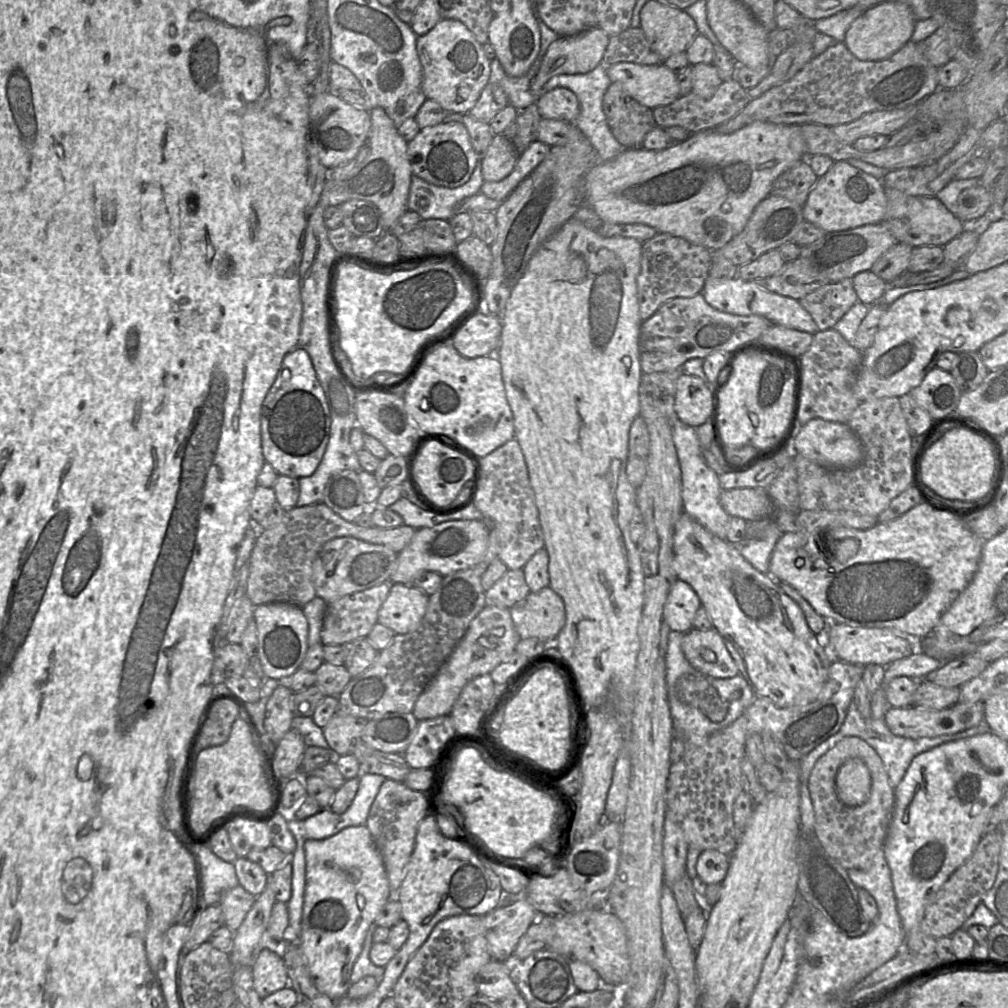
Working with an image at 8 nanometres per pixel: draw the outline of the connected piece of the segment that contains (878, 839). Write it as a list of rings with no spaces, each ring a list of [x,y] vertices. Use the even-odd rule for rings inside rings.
[[[845,737],[815,763],[808,781],[814,809],[815,831],[826,852],[845,869],[867,871],[876,853],[883,848],[894,808],[894,788],[890,785],[881,758],[866,742],[857,737]],[[849,759],[861,759],[871,775],[871,791],[867,801],[855,807],[843,804],[836,791],[836,775]]]

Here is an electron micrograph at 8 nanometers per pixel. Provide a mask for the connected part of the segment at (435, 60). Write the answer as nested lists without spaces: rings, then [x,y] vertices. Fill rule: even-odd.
[[[442,18],[428,33],[417,38],[416,49],[423,69],[421,89],[426,98],[438,102],[448,113],[468,113],[491,73],[491,61],[472,32],[458,20]]]

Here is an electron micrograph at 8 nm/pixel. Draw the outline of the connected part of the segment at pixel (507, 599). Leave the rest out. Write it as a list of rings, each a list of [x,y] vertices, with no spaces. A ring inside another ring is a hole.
[[[522,569],[507,572],[485,592],[485,603],[487,606],[496,606],[510,609],[521,602],[530,589],[526,584]]]

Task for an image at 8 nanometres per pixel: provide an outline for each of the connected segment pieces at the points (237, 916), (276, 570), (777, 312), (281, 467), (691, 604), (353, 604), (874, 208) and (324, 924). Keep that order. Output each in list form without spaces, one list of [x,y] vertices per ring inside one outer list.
[[[240,884],[226,891],[219,905],[224,914],[224,925],[235,932],[255,903],[256,897]]]
[[[322,502],[295,506],[285,511],[278,524],[267,529],[258,527],[258,537],[249,558],[246,596],[254,606],[288,603],[303,607],[317,596],[312,580],[313,563],[326,542],[339,537],[353,537],[384,545],[399,553],[408,545],[415,532],[415,528],[405,524],[394,528],[364,528],[344,520]]]
[[[707,277],[702,295],[706,302],[715,309],[736,315],[761,315],[773,324],[815,334],[818,330],[811,315],[802,307],[799,300],[770,292],[753,281],[746,281],[739,277],[721,280]]]
[[[296,347],[291,350],[282,361],[282,365],[280,370],[277,374],[277,377],[269,389],[261,407],[261,446],[262,452],[265,459],[265,462],[269,463],[274,470],[277,472],[278,475],[284,475],[291,478],[302,478],[302,477],[309,477],[311,476],[317,469],[318,465],[320,464],[323,455],[325,453],[329,437],[330,437],[330,427],[331,427],[331,417],[330,417],[330,410],[327,403],[326,395],[320,385],[320,382],[317,378],[315,369],[313,367],[311,358],[309,354],[301,347]]]
[[[677,580],[671,586],[663,609],[663,620],[672,631],[686,633],[693,629],[693,621],[701,601],[693,588]]]
[[[383,582],[327,603],[320,631],[321,643],[323,645],[344,645],[359,638],[367,638],[374,625],[378,623],[378,611],[390,591],[390,586],[390,582]]]
[[[834,161],[809,192],[802,214],[805,221],[830,233],[881,223],[886,208],[887,201],[881,180],[853,167],[847,161]]]
[[[366,825],[344,828],[326,839],[307,840],[304,850],[306,885],[298,946],[317,989],[331,1000],[338,1001],[347,996],[353,965],[362,951],[367,931],[392,898],[392,891],[383,859]]]

